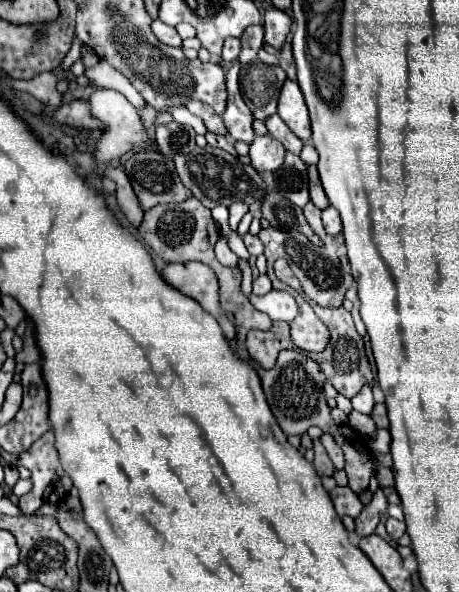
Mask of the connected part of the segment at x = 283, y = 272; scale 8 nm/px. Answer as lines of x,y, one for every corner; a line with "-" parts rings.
281,258
281,260
277,260
275,262
275,276
279,278
279,280
283,280
285,284
289,284
289,286
293,286
295,290
301,290
301,284
299,284
299,280
291,274
291,270
289,270
289,264

